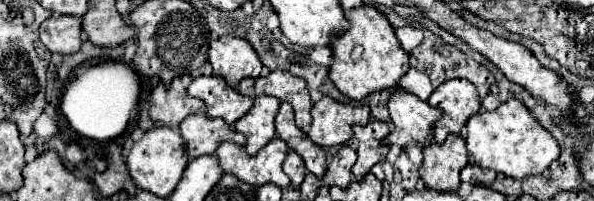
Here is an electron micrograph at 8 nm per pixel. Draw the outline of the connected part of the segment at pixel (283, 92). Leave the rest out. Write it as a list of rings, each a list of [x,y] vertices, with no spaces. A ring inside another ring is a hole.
[[[273,70],[267,76],[259,76],[255,78],[245,78],[239,84],[239,92],[245,96],[259,96],[259,94],[271,94],[275,98],[279,98],[281,102],[289,102],[293,106],[295,112],[295,124],[297,128],[301,128],[303,132],[307,132],[309,124],[311,124],[311,98],[309,98],[309,90],[307,84],[283,70]]]

